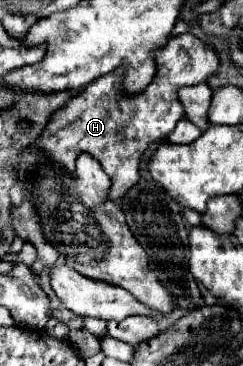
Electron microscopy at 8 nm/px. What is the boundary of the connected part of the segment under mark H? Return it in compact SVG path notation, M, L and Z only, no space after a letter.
M190 33L170 37L160 55L162 57L156 79L142 93L128 95L126 91L122 91L124 67L118 67L114 73L108 73L84 87L84 91L74 95L66 107L54 111L50 123L42 133L42 139L32 151L22 155L20 165L24 167L24 171L28 173L36 167L38 153L50 155L54 163L60 163L62 167L72 171L78 153L86 151L100 161L102 169L108 175L112 175L110 199L118 199L130 187L134 187L140 179L138 163L142 153L152 141L164 139L184 117L184 107L178 99L180 87L206 83L208 77L212 77L220 69L218 51Z

